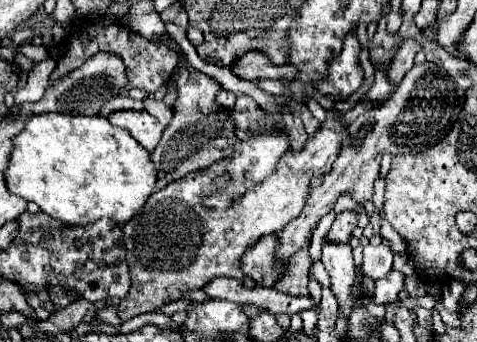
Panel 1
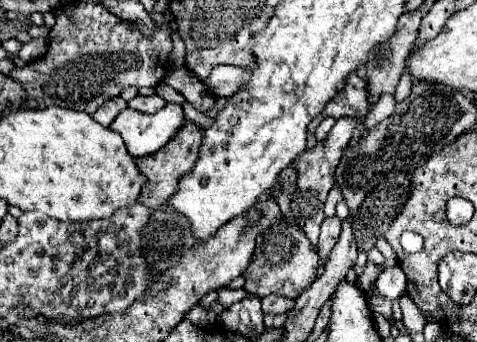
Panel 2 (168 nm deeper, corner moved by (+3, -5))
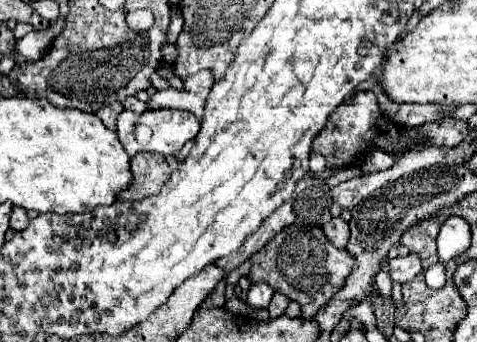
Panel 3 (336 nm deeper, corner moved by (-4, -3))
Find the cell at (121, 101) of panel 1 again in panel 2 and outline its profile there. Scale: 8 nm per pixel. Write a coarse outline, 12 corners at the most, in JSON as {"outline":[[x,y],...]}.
{"outline":[[118,98],[106,102],[92,114],[98,124],[110,126],[126,100]]}

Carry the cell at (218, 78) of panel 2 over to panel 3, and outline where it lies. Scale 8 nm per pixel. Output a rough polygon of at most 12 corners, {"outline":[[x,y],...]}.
{"outline":[[209,70],[189,76],[183,90],[157,90],[151,110],[181,108],[201,118],[215,84]]}

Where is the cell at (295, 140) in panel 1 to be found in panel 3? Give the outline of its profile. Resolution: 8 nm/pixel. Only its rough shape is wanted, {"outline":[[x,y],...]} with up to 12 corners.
{"outline":[[275,292],[269,304],[271,318],[285,314],[289,298]]}

